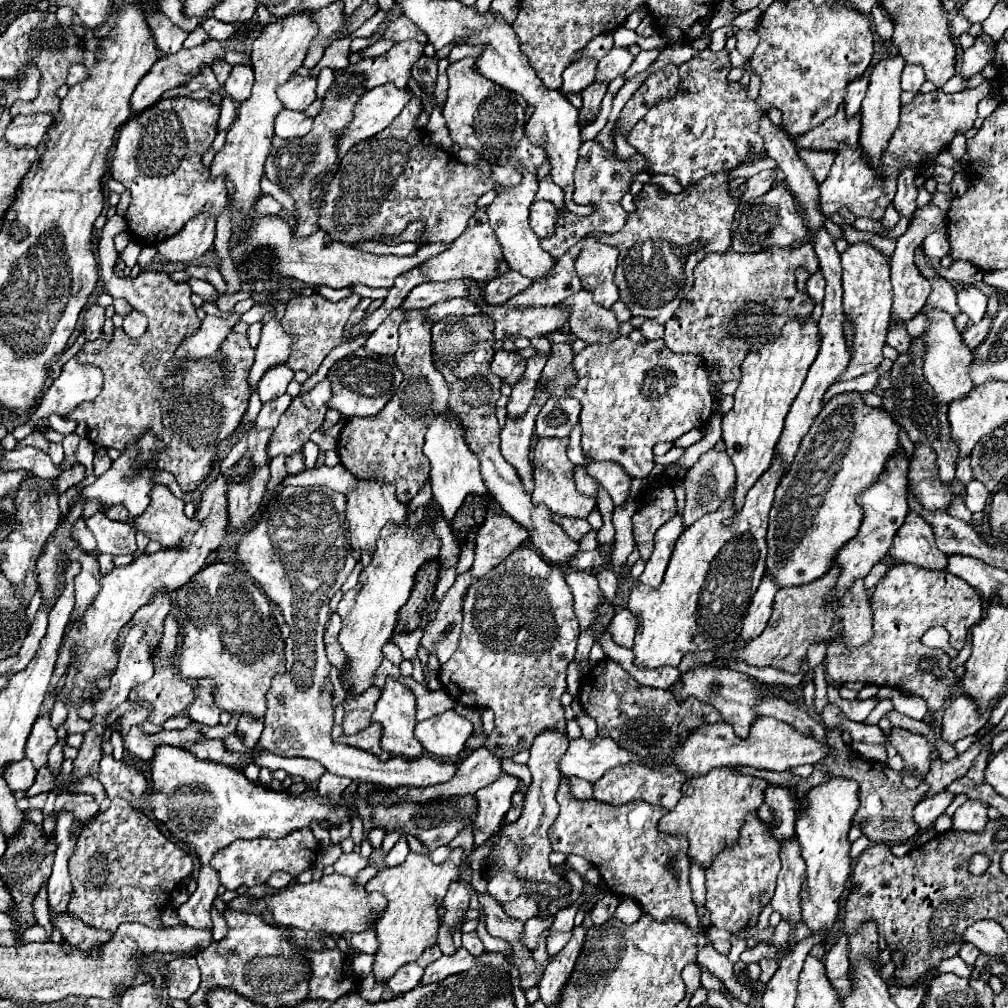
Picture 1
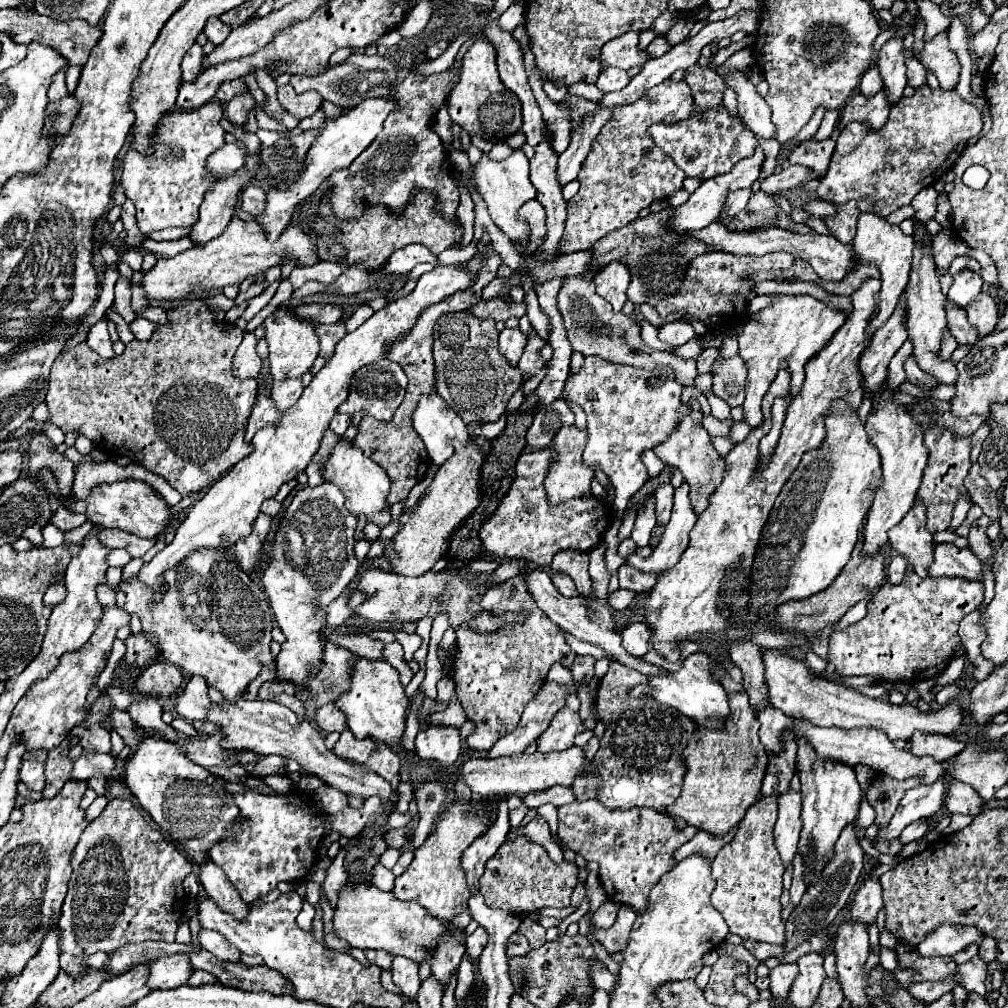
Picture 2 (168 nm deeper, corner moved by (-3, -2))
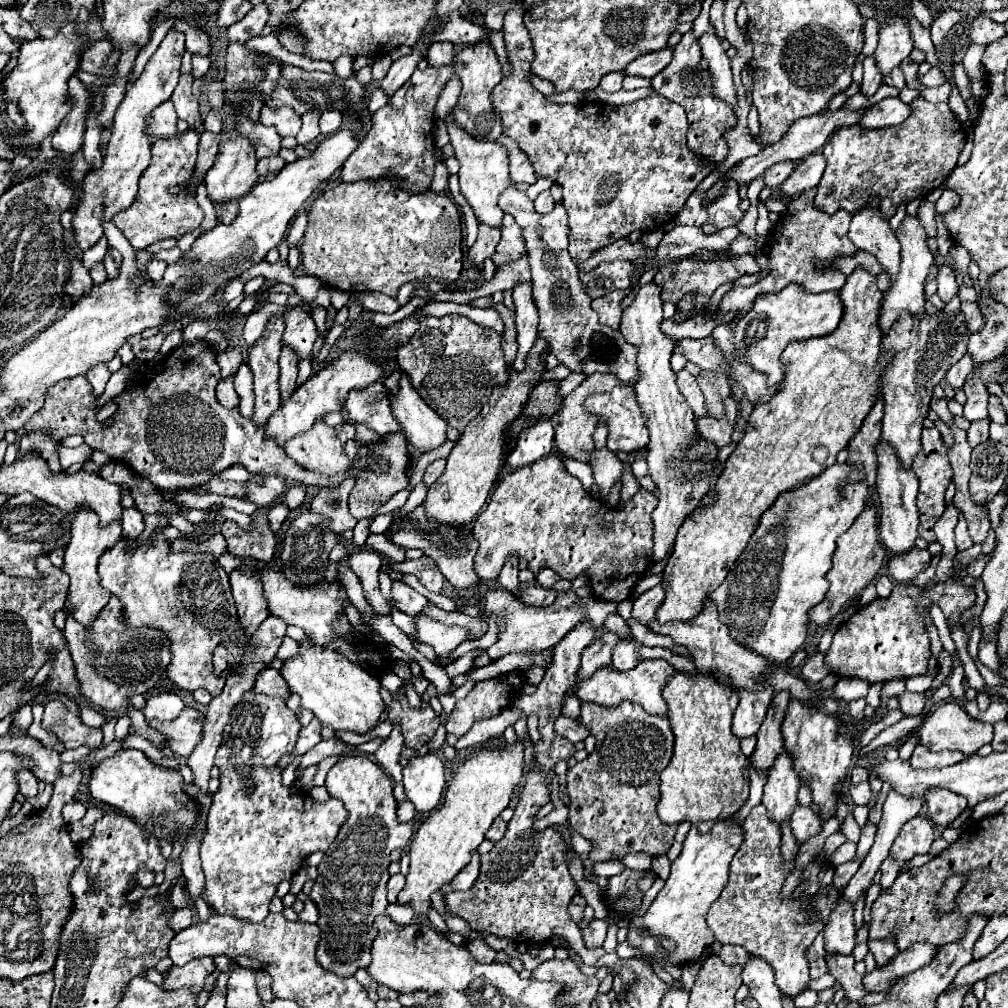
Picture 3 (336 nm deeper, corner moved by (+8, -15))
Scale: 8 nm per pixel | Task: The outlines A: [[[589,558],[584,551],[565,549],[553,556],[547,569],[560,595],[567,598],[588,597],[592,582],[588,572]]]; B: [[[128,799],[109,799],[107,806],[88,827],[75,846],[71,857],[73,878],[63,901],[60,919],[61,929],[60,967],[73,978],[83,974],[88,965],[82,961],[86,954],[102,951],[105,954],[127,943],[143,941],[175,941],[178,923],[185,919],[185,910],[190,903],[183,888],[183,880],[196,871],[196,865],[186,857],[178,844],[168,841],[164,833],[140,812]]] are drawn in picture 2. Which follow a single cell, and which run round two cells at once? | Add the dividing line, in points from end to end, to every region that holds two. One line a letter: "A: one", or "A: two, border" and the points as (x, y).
A: two, border (551, 573), (553, 571), (565, 573), (580, 593)
B: one

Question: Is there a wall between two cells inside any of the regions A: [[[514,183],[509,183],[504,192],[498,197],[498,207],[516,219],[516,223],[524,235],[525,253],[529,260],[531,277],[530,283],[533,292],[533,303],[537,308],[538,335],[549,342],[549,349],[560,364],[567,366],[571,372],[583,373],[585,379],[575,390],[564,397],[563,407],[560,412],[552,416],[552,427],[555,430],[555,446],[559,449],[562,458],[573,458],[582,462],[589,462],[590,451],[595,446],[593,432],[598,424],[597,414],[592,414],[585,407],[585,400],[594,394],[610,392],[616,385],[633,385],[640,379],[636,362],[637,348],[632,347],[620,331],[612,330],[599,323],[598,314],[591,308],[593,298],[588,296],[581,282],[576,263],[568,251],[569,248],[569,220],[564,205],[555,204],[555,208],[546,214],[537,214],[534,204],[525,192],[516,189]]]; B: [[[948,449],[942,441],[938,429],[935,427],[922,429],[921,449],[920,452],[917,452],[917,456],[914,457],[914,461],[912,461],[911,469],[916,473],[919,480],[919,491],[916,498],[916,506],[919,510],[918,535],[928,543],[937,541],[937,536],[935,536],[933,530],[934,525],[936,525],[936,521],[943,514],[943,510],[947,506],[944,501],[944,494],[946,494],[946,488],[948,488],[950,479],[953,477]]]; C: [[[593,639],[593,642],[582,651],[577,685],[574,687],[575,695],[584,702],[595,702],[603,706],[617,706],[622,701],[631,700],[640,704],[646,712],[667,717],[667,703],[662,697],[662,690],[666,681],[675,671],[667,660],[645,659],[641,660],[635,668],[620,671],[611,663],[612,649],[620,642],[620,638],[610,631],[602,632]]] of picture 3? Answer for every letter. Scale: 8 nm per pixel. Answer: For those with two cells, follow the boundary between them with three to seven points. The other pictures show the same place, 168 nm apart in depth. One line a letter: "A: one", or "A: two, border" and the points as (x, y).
A: two, border (585, 377), (595, 372), (609, 372), (614, 373), (625, 384)
B: one
C: two, border (610, 664), (601, 664), (589, 676), (583, 676), (578, 680)

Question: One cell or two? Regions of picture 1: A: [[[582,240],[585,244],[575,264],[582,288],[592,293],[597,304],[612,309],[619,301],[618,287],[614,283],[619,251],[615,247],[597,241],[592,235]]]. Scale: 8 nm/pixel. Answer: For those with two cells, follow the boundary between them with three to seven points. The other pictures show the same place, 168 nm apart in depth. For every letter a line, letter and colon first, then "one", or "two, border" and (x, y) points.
A: one

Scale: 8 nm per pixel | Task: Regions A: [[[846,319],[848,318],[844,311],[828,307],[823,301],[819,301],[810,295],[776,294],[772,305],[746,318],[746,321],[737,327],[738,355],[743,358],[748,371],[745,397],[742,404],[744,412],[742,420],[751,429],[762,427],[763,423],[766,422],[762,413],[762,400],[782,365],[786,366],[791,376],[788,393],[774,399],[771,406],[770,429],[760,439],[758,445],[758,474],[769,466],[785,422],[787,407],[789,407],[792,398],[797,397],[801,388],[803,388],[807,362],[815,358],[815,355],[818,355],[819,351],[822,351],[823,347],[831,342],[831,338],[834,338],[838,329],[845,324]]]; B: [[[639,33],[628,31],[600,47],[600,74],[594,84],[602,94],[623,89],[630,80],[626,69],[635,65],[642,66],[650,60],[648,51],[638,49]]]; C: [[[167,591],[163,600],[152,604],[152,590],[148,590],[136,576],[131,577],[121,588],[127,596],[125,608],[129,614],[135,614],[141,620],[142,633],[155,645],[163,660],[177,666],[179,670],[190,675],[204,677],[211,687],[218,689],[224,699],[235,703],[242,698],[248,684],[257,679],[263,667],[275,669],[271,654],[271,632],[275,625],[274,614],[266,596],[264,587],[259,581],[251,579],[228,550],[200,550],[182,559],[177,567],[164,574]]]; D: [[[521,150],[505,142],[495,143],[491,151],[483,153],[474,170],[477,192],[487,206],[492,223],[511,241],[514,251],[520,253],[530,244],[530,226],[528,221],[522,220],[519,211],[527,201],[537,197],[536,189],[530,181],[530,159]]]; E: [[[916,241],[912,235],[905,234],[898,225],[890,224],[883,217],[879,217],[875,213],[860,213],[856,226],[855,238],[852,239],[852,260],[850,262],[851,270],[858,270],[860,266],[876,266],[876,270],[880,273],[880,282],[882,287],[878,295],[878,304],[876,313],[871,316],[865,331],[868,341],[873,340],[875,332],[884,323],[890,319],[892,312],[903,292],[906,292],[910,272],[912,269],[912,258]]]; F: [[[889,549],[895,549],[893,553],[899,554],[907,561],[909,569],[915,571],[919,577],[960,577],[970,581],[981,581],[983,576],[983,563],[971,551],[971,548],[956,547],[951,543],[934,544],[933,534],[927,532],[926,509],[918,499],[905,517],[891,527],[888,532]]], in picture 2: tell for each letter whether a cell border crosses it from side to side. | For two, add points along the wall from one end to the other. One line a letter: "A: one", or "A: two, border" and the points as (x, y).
A: one
B: two, border (600, 70), (607, 66), (616, 66), (625, 70)
C: one
D: two, border (516, 148), (511, 154), (498, 160), (494, 160), (486, 155)
E: one
F: two, border (935, 544), (933, 560), (928, 571), (929, 575)

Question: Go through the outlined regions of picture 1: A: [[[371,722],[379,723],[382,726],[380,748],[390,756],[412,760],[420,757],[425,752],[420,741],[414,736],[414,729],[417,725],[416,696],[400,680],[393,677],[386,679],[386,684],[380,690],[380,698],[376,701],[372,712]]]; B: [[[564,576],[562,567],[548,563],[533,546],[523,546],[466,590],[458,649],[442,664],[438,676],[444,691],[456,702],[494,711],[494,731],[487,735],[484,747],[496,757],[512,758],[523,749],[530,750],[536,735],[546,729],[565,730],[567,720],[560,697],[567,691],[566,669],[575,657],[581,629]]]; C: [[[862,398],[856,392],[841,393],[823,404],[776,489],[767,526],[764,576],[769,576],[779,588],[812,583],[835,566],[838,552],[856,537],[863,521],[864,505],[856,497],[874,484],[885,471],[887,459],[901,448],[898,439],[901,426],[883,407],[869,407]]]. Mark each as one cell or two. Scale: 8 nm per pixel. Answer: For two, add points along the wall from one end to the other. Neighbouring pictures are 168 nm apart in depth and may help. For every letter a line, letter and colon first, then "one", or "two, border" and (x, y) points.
A: one
B: one
C: one

